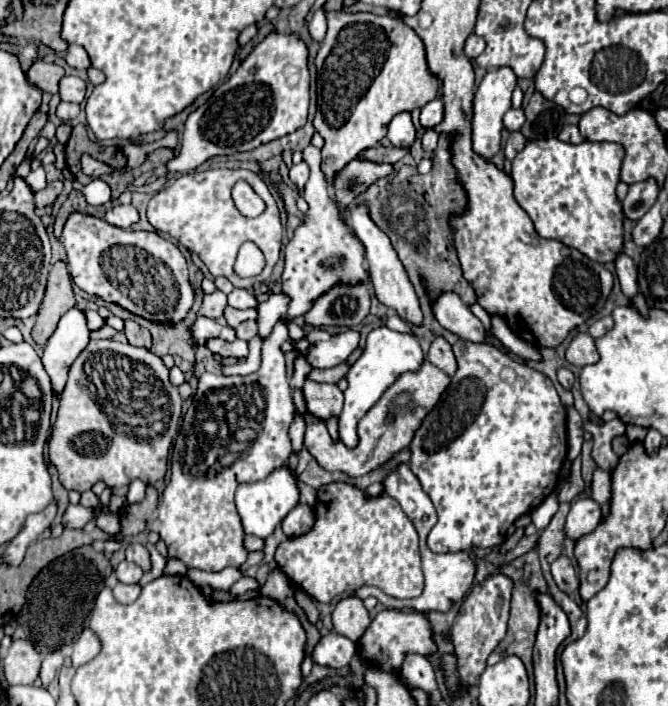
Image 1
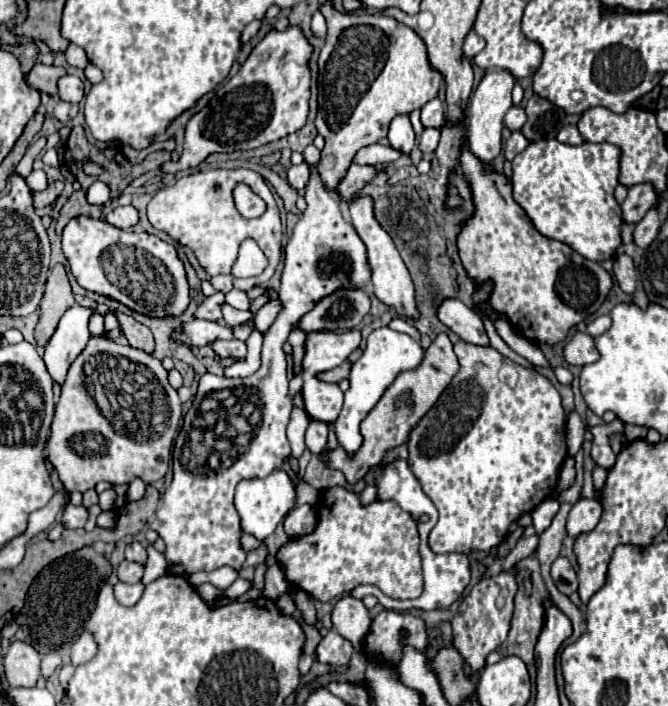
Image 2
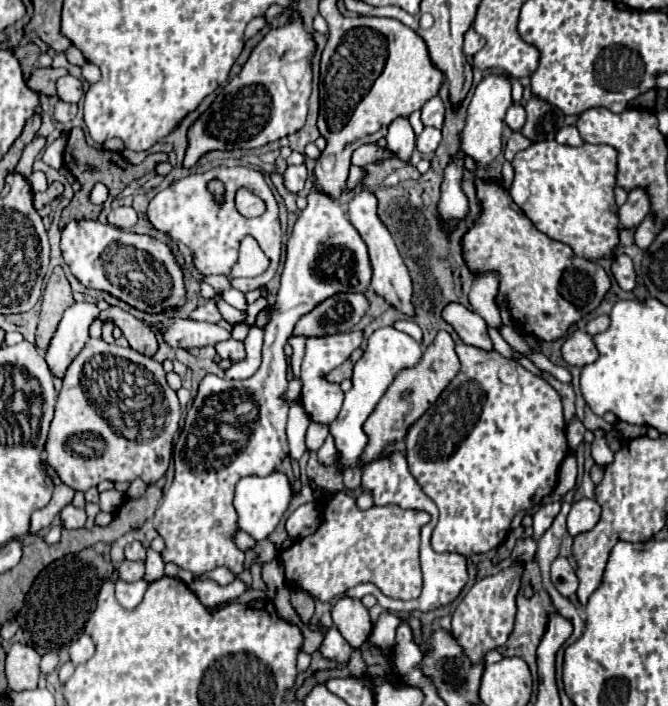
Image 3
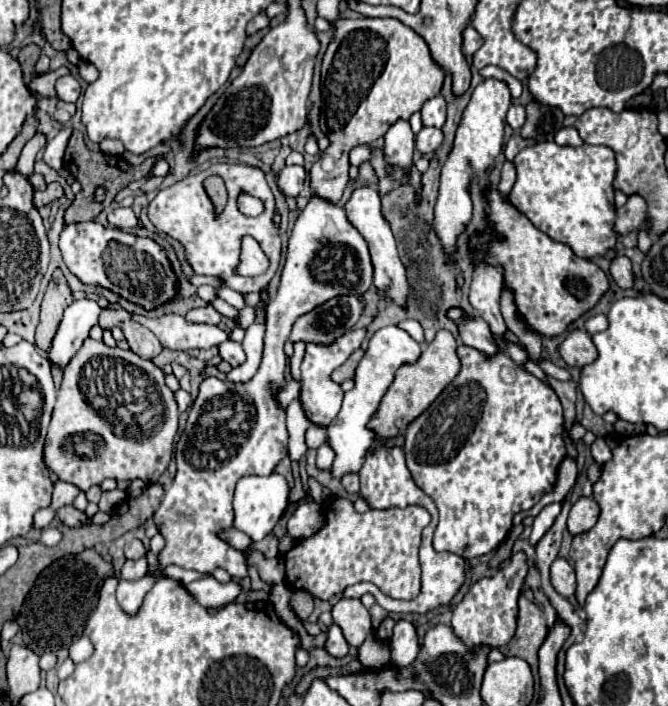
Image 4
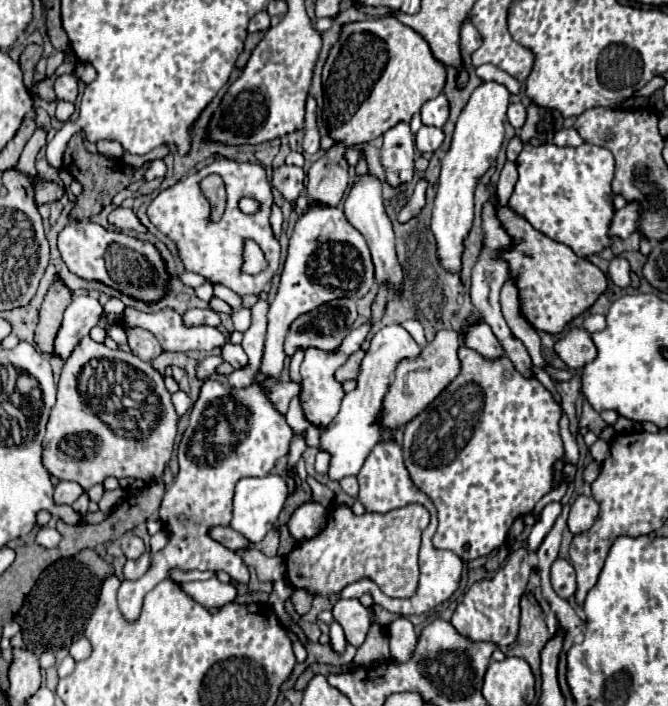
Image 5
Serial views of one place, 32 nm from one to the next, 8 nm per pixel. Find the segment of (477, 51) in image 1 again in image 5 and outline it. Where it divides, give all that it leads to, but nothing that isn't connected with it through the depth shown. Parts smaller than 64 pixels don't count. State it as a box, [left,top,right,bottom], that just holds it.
[460,20,482,54]

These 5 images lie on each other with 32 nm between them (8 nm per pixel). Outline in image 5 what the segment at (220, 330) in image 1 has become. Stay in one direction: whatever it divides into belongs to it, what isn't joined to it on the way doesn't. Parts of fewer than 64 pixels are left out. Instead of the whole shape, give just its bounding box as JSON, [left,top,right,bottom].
[124,308,226,352]

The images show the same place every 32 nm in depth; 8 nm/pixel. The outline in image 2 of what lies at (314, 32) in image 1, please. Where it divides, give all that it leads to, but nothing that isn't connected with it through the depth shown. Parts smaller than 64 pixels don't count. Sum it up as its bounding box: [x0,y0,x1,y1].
[312,12,327,38]

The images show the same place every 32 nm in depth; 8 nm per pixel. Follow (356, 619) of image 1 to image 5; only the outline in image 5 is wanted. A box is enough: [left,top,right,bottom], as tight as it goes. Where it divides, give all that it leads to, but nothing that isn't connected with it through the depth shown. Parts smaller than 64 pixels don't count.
[332,598,372,646]

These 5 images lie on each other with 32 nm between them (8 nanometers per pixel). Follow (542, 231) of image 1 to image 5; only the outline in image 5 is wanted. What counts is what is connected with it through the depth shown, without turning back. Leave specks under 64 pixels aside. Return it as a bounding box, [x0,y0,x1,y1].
[510,144,614,258]

